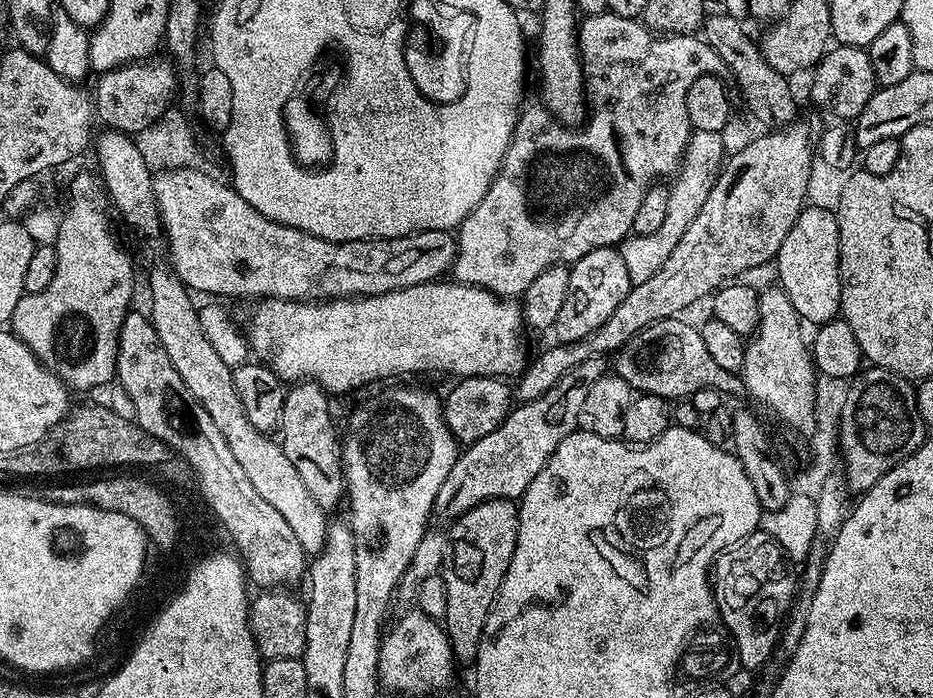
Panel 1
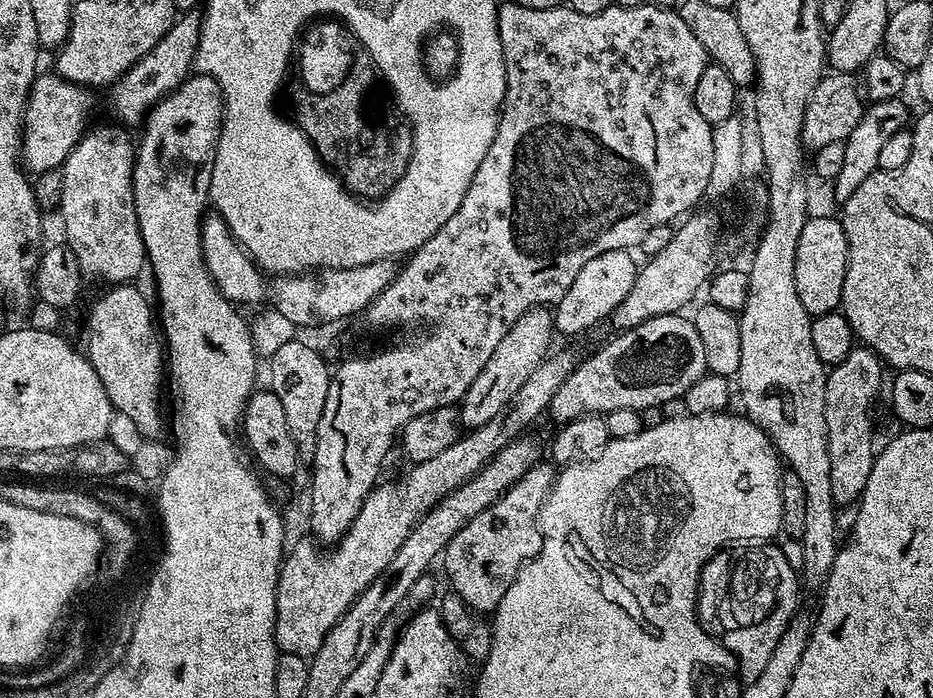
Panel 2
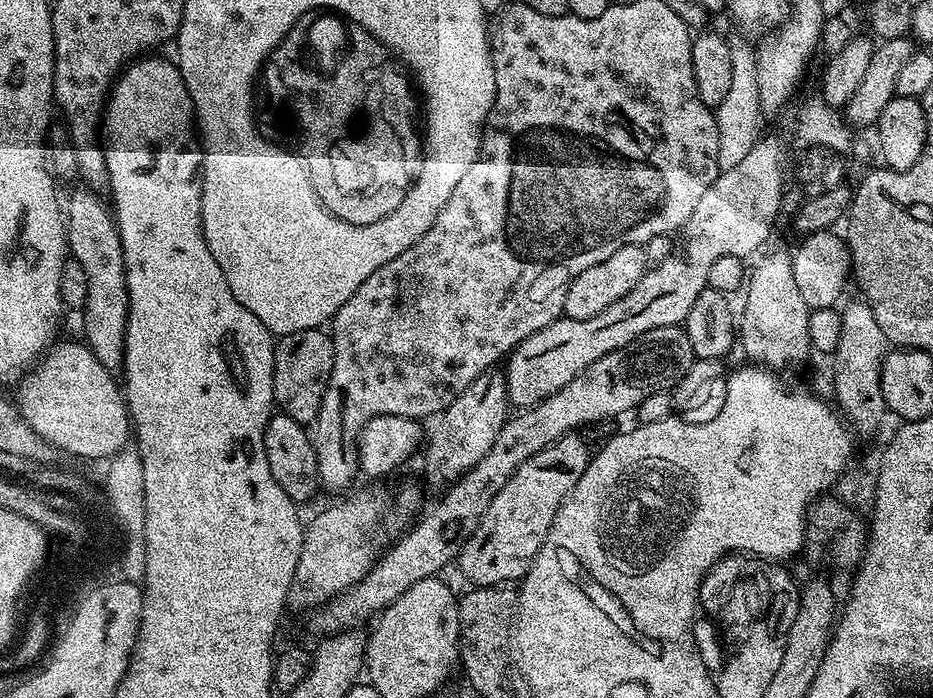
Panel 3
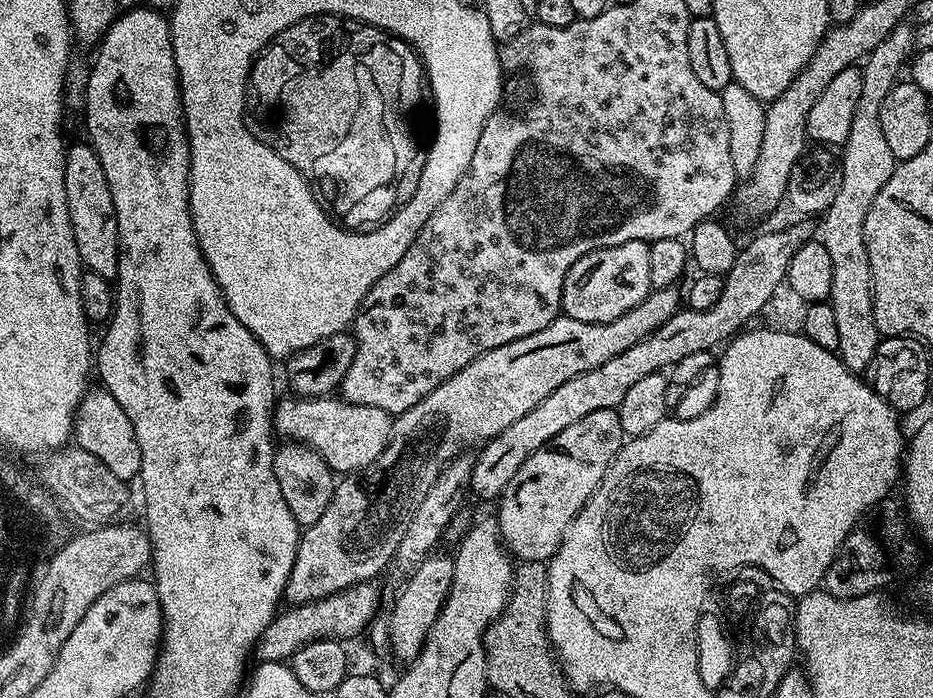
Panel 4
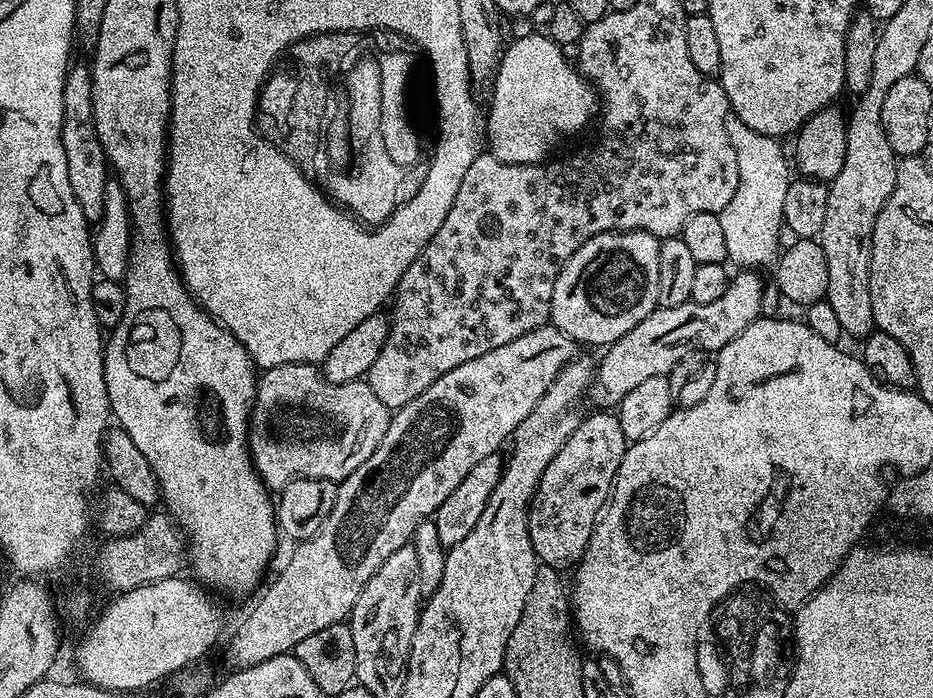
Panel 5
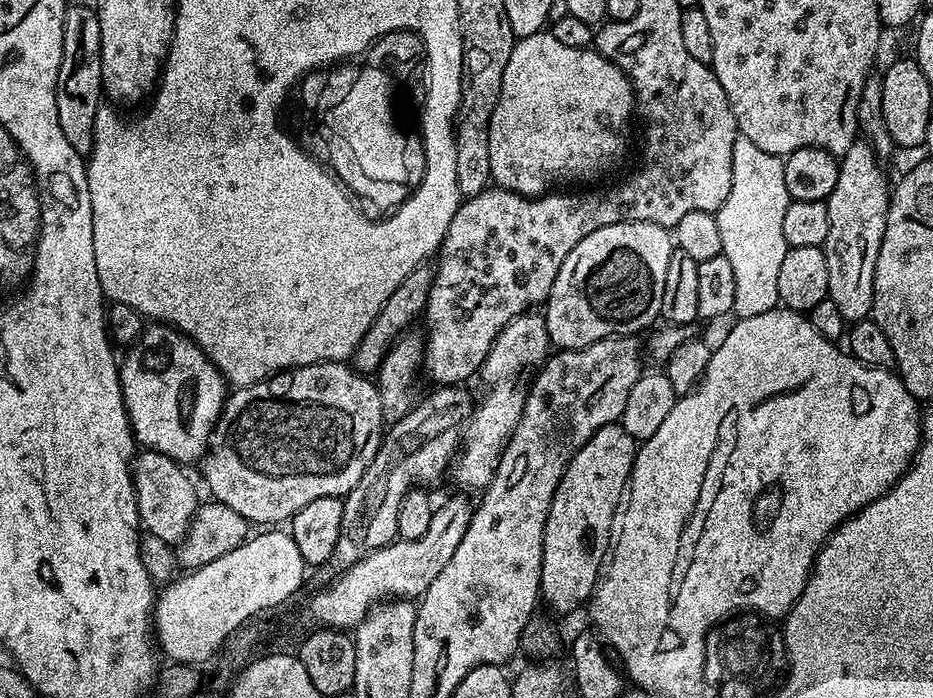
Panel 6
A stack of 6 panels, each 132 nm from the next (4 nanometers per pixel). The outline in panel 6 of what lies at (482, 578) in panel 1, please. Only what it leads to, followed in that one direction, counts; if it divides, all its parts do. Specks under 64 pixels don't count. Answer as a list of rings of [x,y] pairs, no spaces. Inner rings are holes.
[[[617,422],[602,426],[602,430],[595,432],[576,451],[558,482],[544,527],[540,575],[543,603],[548,603],[556,612],[572,612],[579,604],[584,606],[591,601],[596,581],[602,575],[610,552],[614,521],[627,482],[632,477],[632,463],[637,447],[637,441],[626,434],[623,424]]]

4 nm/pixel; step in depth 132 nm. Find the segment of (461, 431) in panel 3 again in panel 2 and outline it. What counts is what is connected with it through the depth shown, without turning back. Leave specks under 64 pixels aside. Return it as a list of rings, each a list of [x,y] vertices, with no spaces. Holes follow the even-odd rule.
[[[541,306],[526,310],[518,322],[510,330],[506,330],[502,342],[498,342],[494,354],[490,354],[490,362],[482,366],[482,374],[474,378],[474,382],[466,390],[463,400],[458,405],[460,422],[465,429],[471,430],[490,422],[494,414],[511,402],[514,394],[526,383],[526,378],[538,370],[542,361],[548,359],[553,351],[552,336],[554,337],[554,316],[547,307]]]

